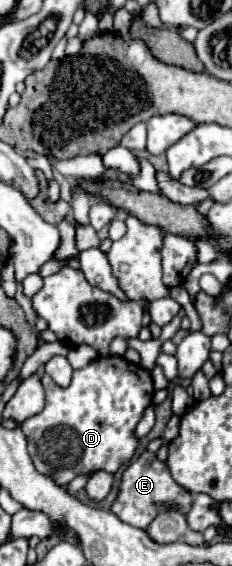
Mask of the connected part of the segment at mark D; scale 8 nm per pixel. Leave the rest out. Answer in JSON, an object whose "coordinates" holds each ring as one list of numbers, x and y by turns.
{"coordinates":[[101,356,91,364,87,364,85,368,75,370,69,388,55,386,47,374,41,378,41,382,45,388,45,408,41,414,21,424,21,430,29,440,29,456,33,458,37,472,53,478,57,486,65,486,77,474,81,474,81,470,83,474,93,474,95,470,117,472,125,462,133,458,139,446,139,438,135,436,135,426,143,418,143,412,153,398,153,380,145,368,127,362,121,356,107,356,107,358]]}

